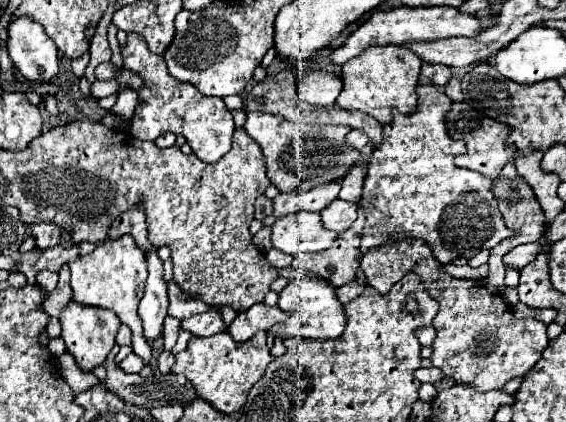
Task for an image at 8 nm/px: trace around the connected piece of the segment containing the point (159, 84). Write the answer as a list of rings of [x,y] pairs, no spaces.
[[[138,33],[128,35],[126,45],[120,49],[120,53],[124,59],[122,67],[126,71],[136,73],[142,79],[142,85],[138,89],[140,103],[136,107],[136,113],[130,125],[130,133],[136,139],[154,141],[160,133],[172,131],[176,135],[182,135],[186,143],[192,147],[194,155],[200,157],[200,161],[204,163],[214,163],[230,151],[234,119],[220,97],[206,97],[192,83],[176,81],[168,73],[164,57],[150,53],[144,37],[140,37]]]

